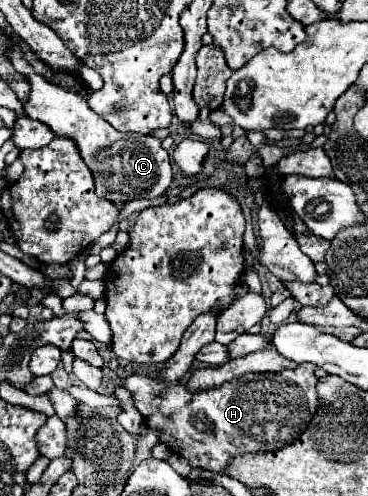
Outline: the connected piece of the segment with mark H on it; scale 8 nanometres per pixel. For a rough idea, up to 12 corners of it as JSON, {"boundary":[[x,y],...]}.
{"boundary":[[315,365],[239,375],[189,395],[145,375],[125,387],[145,425],[191,467],[217,473],[237,453],[277,451],[317,411]]}

